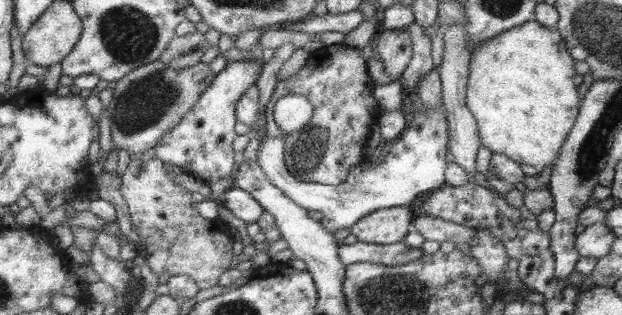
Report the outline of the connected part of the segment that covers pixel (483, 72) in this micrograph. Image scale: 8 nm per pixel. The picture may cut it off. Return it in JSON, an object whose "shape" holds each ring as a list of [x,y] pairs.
{"shape":[[[532,18],[520,25],[509,28],[509,30],[489,37],[485,39],[485,41],[479,41],[479,43],[475,45],[473,53],[470,54],[468,70],[469,74],[467,75],[467,84],[465,85],[465,104],[475,119],[480,144],[483,144],[485,148],[488,148],[491,153],[497,152],[503,154],[507,156],[507,158],[515,160],[519,165],[531,165],[540,171],[547,165],[552,168],[555,159],[557,159],[557,155],[559,155],[559,149],[561,148],[563,141],[565,141],[569,129],[573,126],[579,110],[577,107],[577,104],[579,104],[577,86],[575,86],[575,82],[573,82],[573,77],[576,75],[574,71],[574,58],[571,58],[571,55],[567,52],[565,43],[563,43],[561,35],[556,29],[545,28],[545,26],[539,24]]]}

